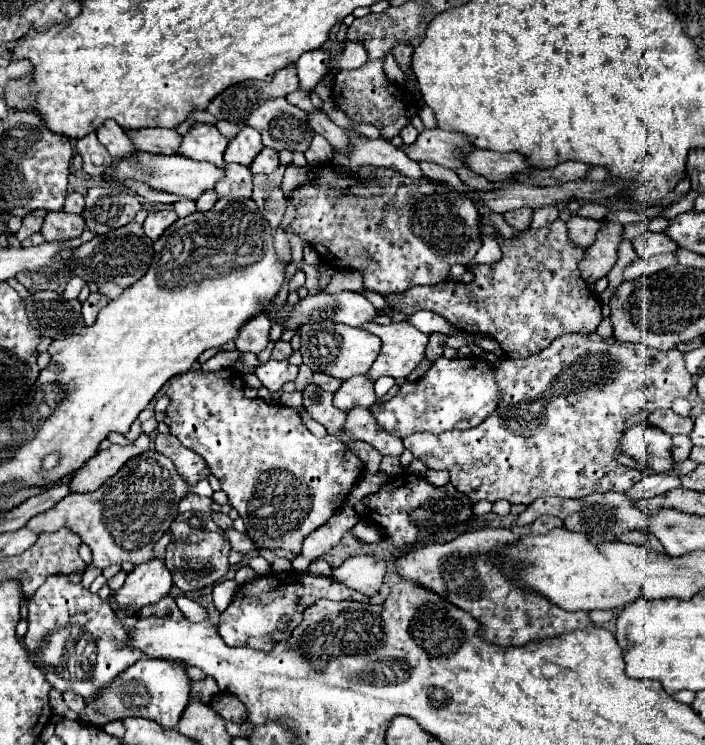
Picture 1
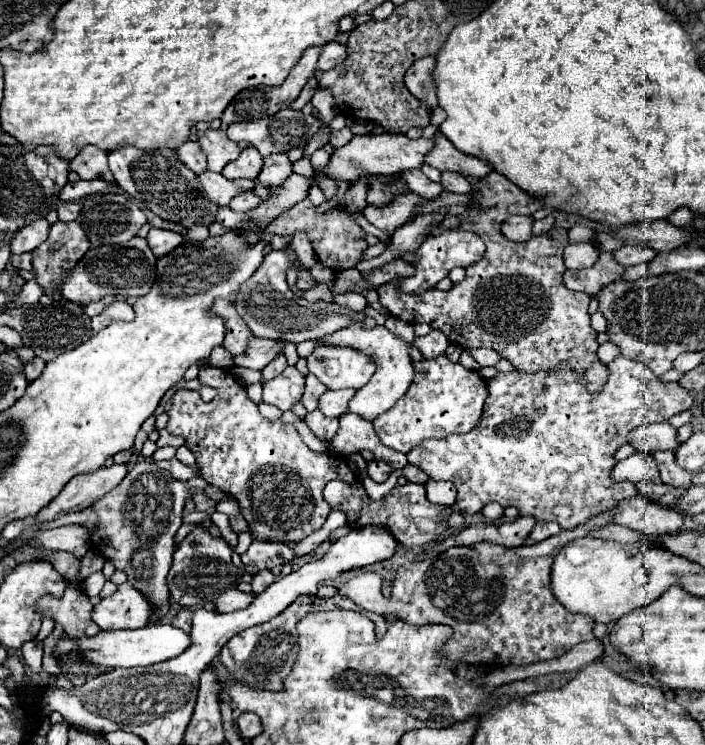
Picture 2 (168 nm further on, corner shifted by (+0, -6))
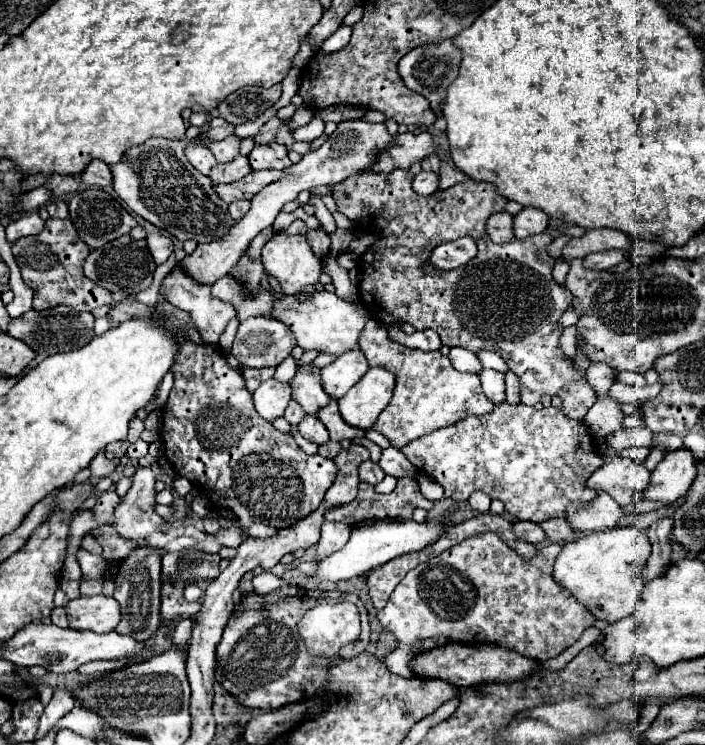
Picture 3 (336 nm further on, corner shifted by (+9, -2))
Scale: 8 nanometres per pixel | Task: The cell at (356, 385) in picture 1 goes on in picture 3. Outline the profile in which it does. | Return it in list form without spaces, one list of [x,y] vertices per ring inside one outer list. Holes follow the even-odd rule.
[[[301,366],[291,380],[291,388],[293,388],[293,400],[297,400],[301,408],[309,414],[317,414],[331,402],[331,396],[321,386],[317,370],[305,370],[305,366]]]

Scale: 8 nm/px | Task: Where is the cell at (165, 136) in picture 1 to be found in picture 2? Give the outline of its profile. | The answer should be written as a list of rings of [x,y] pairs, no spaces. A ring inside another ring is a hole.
[[[190,140],[186,144],[182,144],[178,150],[178,158],[194,172],[194,174],[202,174],[208,170],[206,166],[206,156],[202,154],[202,148],[198,146],[198,142]]]

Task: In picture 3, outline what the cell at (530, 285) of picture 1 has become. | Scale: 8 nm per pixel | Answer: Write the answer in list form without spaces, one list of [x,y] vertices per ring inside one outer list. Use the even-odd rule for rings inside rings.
[[[397,168],[387,174],[367,170],[361,174],[353,174],[353,178],[347,178],[345,182],[341,182],[341,186],[333,186],[333,198],[339,212],[351,218],[359,232],[375,232],[383,236],[373,246],[369,246],[369,250],[357,260],[357,270],[363,274],[363,280],[359,284],[359,296],[367,306],[369,314],[385,324],[409,322],[417,330],[433,328],[441,336],[441,342],[449,348],[459,346],[471,352],[493,350],[507,362],[509,370],[519,376],[523,404],[535,406],[545,396],[559,396],[563,400],[561,410],[565,410],[565,414],[569,414],[571,418],[583,418],[587,410],[595,404],[595,390],[587,382],[585,374],[581,374],[579,366],[559,348],[559,340],[563,334],[559,318],[571,306],[573,294],[551,278],[555,258],[547,252],[547,248],[553,242],[553,236],[543,232],[525,240],[515,238],[507,244],[495,244],[485,232],[485,222],[491,214],[503,211],[508,200],[501,198],[501,194],[491,182],[477,182],[473,178],[465,178],[457,186],[445,190],[445,194],[433,194],[425,198],[415,194],[415,190],[411,188],[411,180],[411,170]],[[461,236],[471,236],[477,242],[477,256],[467,266],[451,270],[443,278],[427,276],[421,270],[421,264],[427,260],[433,246],[443,240],[455,240]]]

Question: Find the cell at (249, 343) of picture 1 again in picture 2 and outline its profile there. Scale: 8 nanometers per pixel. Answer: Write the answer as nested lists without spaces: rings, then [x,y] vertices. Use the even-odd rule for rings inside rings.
[[[214,300],[214,306],[210,306],[212,314],[222,316],[222,320],[226,322],[226,338],[222,342],[222,346],[232,354],[242,354],[248,346],[248,340],[252,338],[252,332],[248,330],[246,322],[240,318],[240,314],[236,312],[234,304],[222,302],[222,300]]]

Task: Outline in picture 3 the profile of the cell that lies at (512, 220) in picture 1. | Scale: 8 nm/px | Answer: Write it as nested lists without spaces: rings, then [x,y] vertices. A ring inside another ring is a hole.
[[[497,212],[487,220],[487,234],[495,244],[505,244],[515,238],[513,216],[507,212]]]

